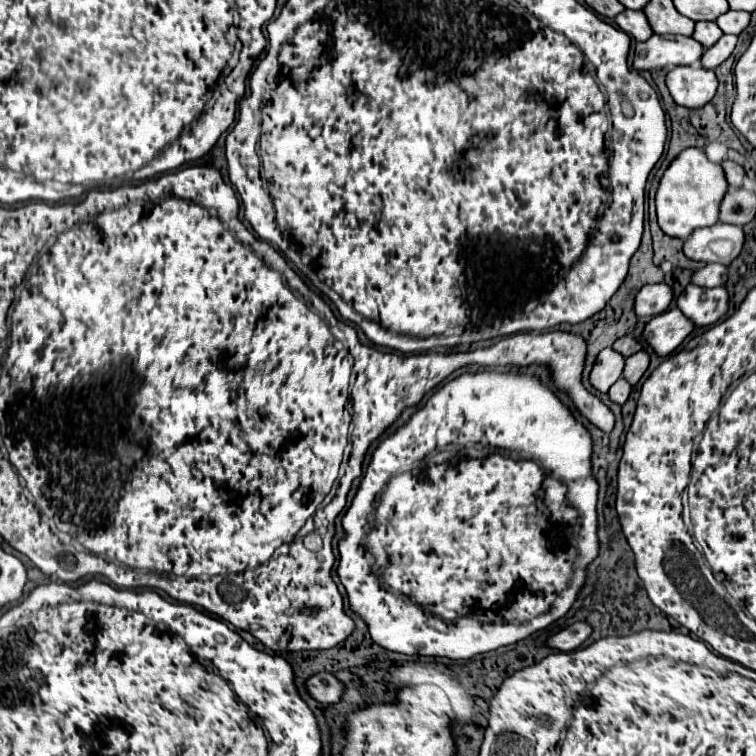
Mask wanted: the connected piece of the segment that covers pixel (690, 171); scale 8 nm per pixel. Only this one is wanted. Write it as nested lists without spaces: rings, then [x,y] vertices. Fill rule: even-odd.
[[[687,148],[683,150],[665,170],[661,184],[657,188],[657,218],[659,226],[667,236],[675,236],[687,240],[693,230],[703,226],[713,226],[719,222],[719,202],[723,202],[723,194],[727,194],[727,178],[723,178],[723,170],[719,164],[711,162],[703,148]]]

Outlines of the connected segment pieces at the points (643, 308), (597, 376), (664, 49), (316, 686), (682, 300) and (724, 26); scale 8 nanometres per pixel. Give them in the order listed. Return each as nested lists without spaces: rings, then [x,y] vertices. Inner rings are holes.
[[[665,282],[643,286],[635,298],[637,316],[657,316],[663,314],[673,300],[673,288]]]
[[[613,348],[601,350],[597,356],[597,362],[593,366],[593,372],[589,376],[591,384],[597,390],[607,392],[611,388],[611,384],[623,376],[623,362],[625,362],[625,358],[617,350],[613,350]]]
[[[657,36],[637,42],[633,66],[637,70],[653,70],[667,66],[699,64],[705,48],[689,36]]]
[[[321,672],[321,674],[315,674],[307,680],[307,690],[321,704],[337,704],[343,698],[345,686],[331,672]]]
[[[689,284],[677,298],[679,310],[695,322],[695,326],[711,326],[729,310],[729,294],[721,288],[703,288]]]
[[[729,10],[729,12],[725,12],[725,14],[719,16],[717,26],[719,26],[725,34],[741,34],[741,32],[747,28],[749,20],[751,20],[751,14],[747,14],[747,12]]]

